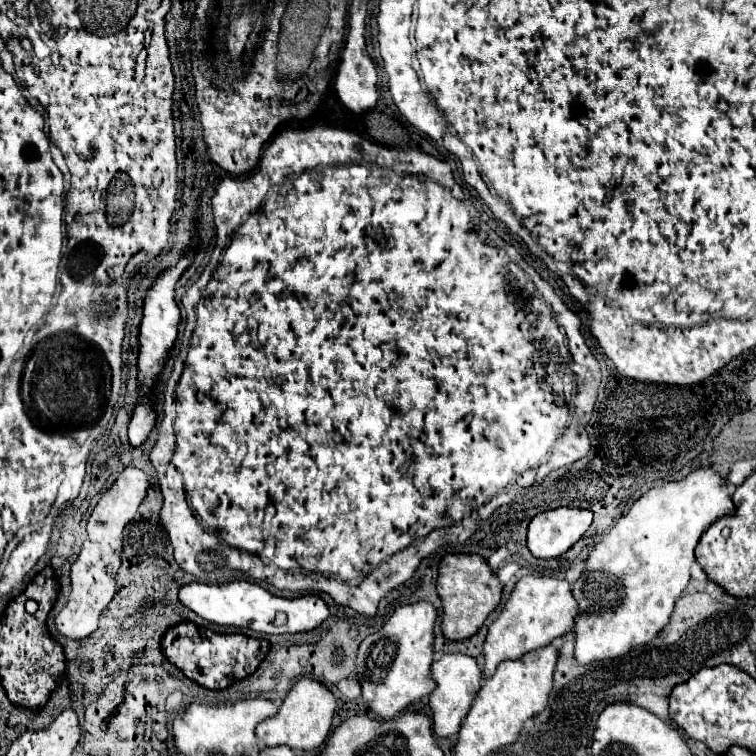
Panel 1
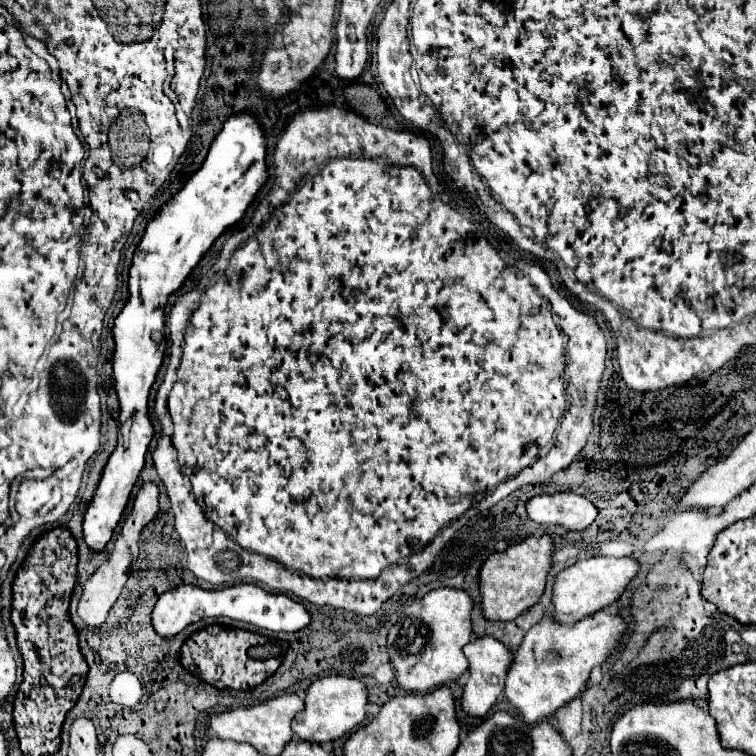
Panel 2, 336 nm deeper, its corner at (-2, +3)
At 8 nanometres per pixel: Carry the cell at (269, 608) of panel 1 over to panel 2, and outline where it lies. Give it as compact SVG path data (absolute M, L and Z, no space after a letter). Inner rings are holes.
M182 584L174 590L164 592L158 598L152 612L152 624L160 636L170 638L182 632L188 624L196 622L196 616L200 618L228 616L232 620L242 620L242 622L248 622L248 624L254 624L258 628L266 628L272 632L298 632L304 626L308 626L312 620L308 610L302 604L294 602L292 598L284 594L266 592L256 584L236 584L222 590L202 590L192 584Z

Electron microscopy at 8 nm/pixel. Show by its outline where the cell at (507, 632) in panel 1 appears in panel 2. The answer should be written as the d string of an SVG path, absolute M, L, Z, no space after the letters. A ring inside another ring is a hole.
M594 556L588 560L580 560L554 578L552 588L552 610L550 616L560 624L574 624L590 614L596 614L598 610L614 604L622 590L628 586L628 582L638 574L640 564L632 558L614 558L614 556Z

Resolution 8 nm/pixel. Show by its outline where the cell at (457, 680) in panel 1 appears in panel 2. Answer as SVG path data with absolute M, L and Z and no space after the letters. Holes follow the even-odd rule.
M486 636L486 638L478 638L478 640L472 640L470 644L466 644L464 654L468 658L470 678L464 684L462 710L468 716L484 716L496 702L498 694L504 690L504 678L506 678L506 670L508 670L510 662L512 662L512 652L502 642Z

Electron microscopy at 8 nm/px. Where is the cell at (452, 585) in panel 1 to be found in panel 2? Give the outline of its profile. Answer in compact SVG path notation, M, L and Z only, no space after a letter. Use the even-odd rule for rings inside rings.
M530 536L520 544L508 546L500 554L490 554L480 568L480 598L482 612L488 620L514 620L524 610L534 606L544 592L546 572L550 568L554 544L550 536Z

